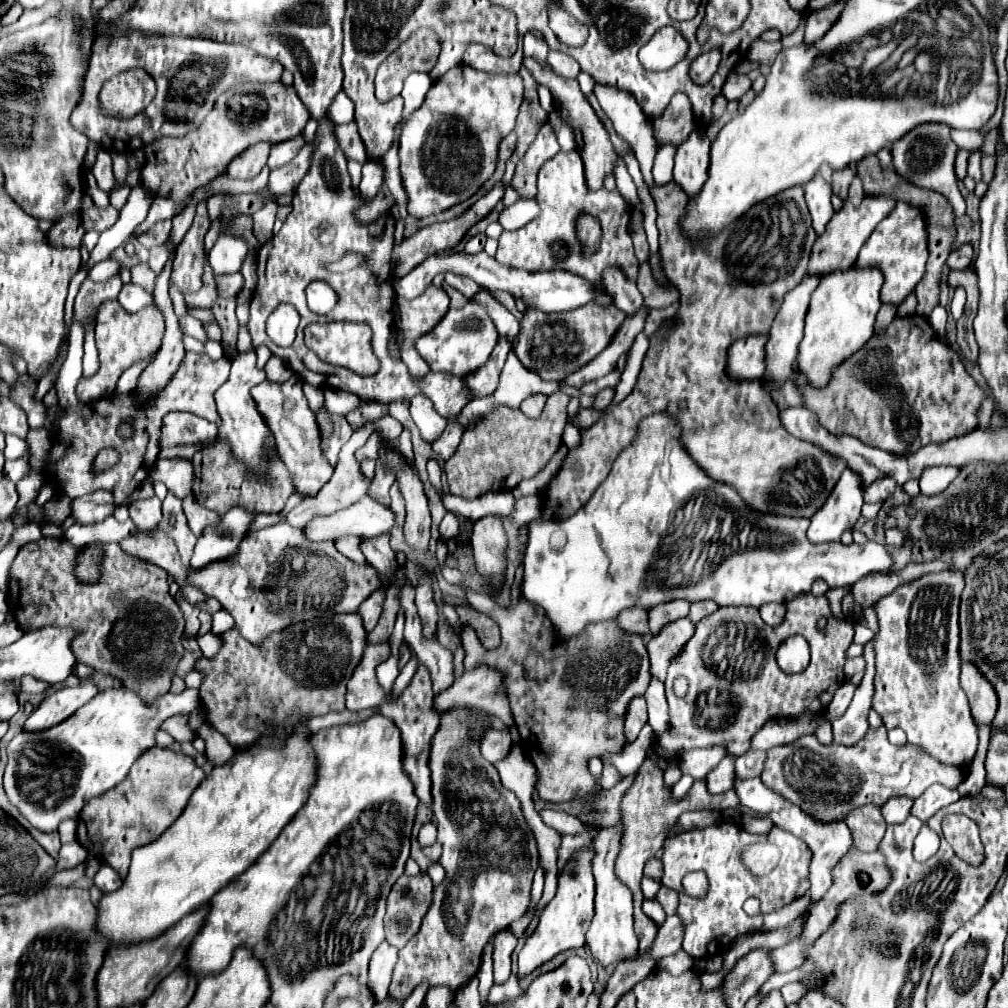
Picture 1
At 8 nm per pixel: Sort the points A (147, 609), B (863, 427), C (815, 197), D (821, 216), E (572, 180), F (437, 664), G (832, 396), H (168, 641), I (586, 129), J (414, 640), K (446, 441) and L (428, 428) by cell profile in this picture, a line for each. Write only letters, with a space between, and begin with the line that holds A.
A H
B G
C D
E
F J
I
K
L

